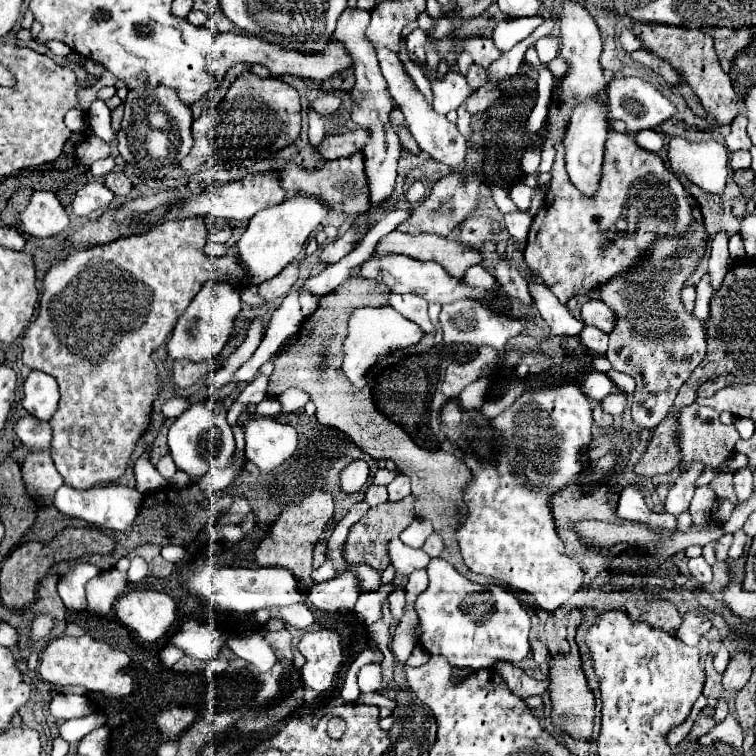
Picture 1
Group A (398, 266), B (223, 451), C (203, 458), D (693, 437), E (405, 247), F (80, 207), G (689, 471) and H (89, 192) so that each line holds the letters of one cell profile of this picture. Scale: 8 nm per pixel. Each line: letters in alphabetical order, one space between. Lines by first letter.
A
B C
D
E
F H
G

